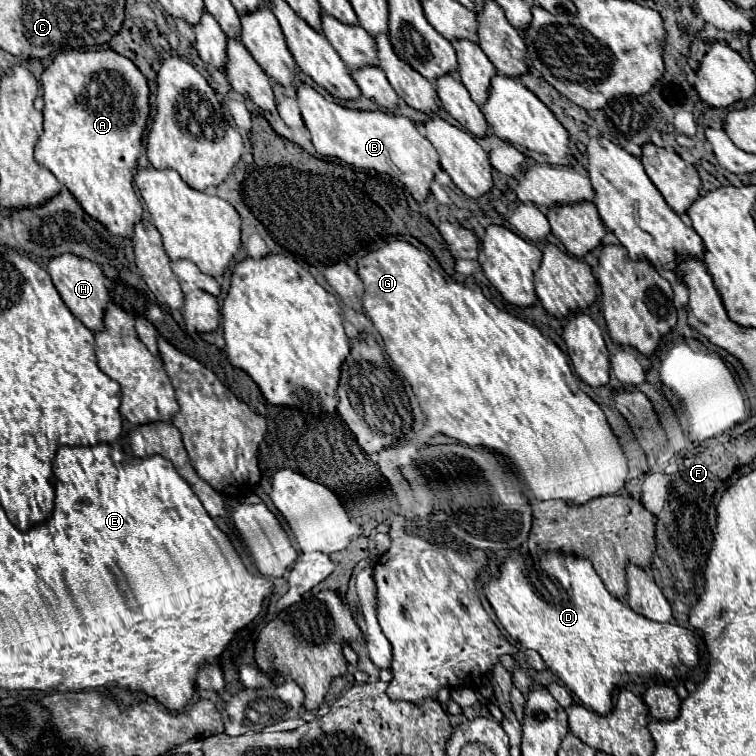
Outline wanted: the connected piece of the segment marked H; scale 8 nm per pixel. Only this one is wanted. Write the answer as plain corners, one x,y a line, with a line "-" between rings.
59,255
53,257
47,265
47,271
57,287
59,295
63,297
69,311
91,331
103,331
103,315
109,305
109,291
105,287
105,277
97,263
77,257
77,255

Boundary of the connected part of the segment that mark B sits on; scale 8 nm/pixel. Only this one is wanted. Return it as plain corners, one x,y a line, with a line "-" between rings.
301,85
297,89
297,103
319,155
345,161
353,167
387,173
389,177
401,181
417,203
427,199
431,193
431,181
435,179
435,173
441,169
441,165
435,147
419,133
413,121
387,111
347,109
335,101
327,101
309,85

